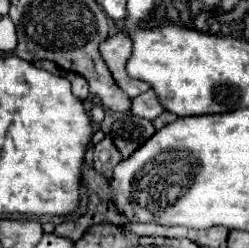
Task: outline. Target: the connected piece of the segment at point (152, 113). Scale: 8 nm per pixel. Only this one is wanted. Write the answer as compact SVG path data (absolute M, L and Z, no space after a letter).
M150 89L146 93L142 93L140 97L132 99L132 113L144 119L156 119L160 113L164 111L164 107L160 105L156 93Z

